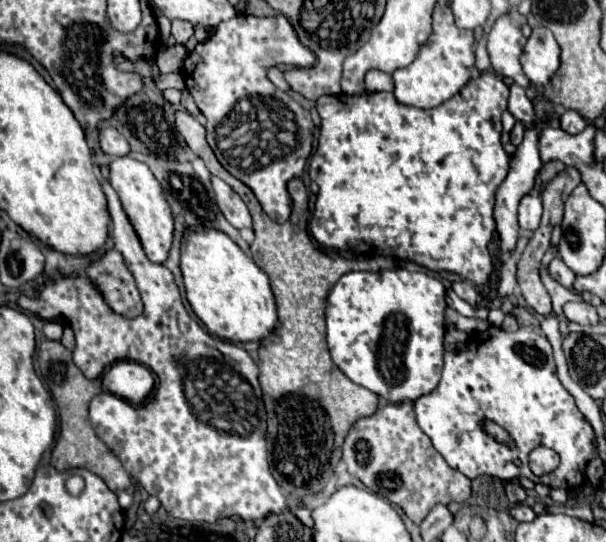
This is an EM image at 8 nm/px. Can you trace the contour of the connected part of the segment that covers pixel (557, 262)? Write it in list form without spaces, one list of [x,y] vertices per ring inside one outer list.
[[[556,256],[552,262],[550,262],[550,266],[548,266],[548,270],[550,270],[550,276],[552,276],[552,280],[556,280],[556,282],[560,282],[564,288],[572,288],[572,282],[574,282],[574,278],[576,278],[576,274],[562,262],[562,258],[560,256]]]

